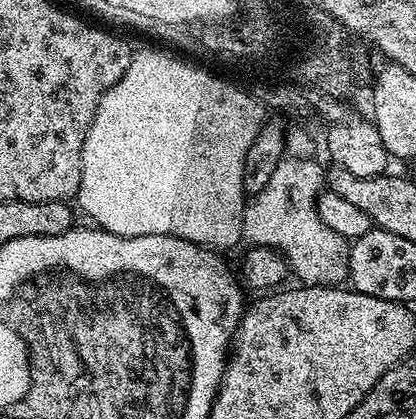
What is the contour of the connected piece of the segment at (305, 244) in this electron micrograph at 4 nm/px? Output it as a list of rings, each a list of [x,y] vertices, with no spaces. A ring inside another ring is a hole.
[[[288,156],[278,162],[268,184],[243,207],[242,235],[251,245],[266,246],[282,254],[301,285],[339,285],[348,274],[349,243],[320,219],[317,201],[324,184],[324,170],[314,161]]]

